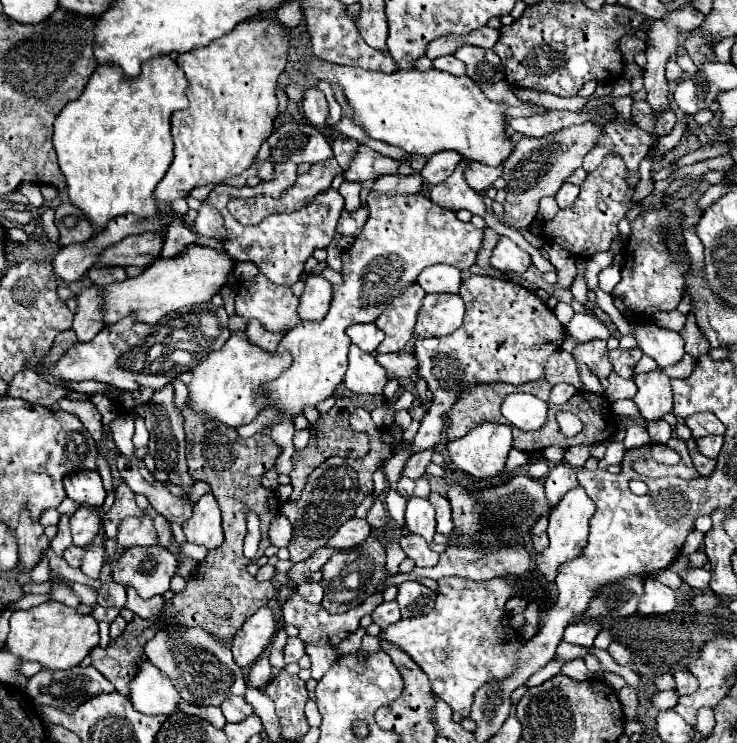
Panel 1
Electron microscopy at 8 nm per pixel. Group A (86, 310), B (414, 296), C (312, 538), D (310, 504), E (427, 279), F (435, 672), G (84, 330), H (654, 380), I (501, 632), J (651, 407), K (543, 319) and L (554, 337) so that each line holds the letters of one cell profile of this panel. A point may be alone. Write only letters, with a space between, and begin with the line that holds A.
A G
B
C D
E
F I
H J
K L

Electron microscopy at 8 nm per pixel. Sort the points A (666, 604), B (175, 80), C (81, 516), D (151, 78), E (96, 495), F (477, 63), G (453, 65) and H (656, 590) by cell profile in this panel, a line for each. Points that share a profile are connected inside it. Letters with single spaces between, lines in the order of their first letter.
A H
B D
C
E
F
G

